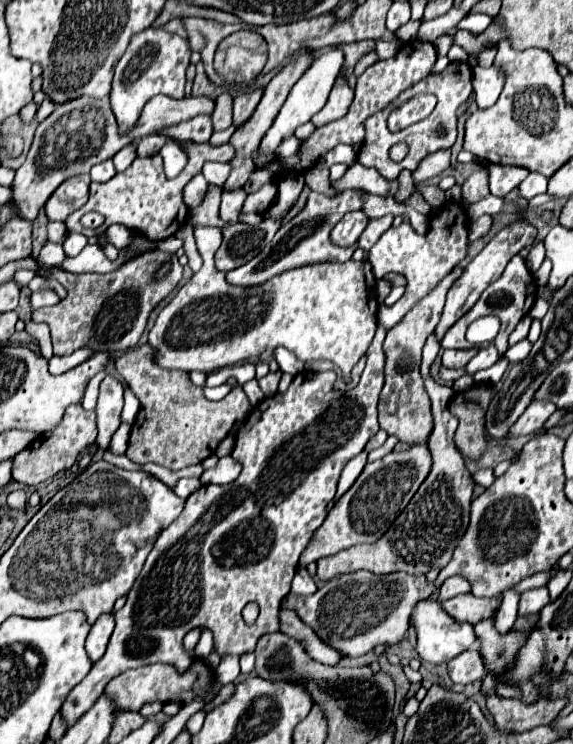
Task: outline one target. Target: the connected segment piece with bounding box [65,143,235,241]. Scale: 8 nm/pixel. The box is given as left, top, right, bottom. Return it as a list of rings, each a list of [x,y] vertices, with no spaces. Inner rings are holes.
[[[205,143],[205,145],[191,145],[191,147],[187,147],[187,153],[189,153],[189,163],[179,173],[179,177],[175,177],[175,179],[168,179],[165,175],[161,155],[151,155],[151,157],[137,157],[123,173],[117,173],[107,183],[91,183],[89,201],[81,209],[73,211],[65,219],[67,229],[71,233],[83,233],[87,237],[91,237],[91,235],[103,237],[103,231],[109,225],[121,223],[121,225],[125,225],[129,229],[135,229],[135,231],[143,233],[151,241],[161,241],[161,239],[167,239],[167,237],[175,235],[175,231],[187,221],[187,207],[183,203],[183,187],[187,185],[187,181],[197,171],[201,171],[205,161],[227,163],[235,155],[235,151],[233,151],[233,147],[229,143],[221,145],[221,147],[211,147],[209,143]],[[87,211],[101,213],[105,217],[105,223],[101,227],[97,227],[97,229],[83,229],[79,219]]]

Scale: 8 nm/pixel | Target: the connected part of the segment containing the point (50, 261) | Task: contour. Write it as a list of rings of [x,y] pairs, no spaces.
[[[49,241],[43,245],[43,249],[39,253],[41,265],[47,265],[47,267],[57,265],[57,263],[63,263],[65,259],[67,259],[67,255],[63,253],[63,247],[61,245],[55,245],[55,243],[49,243]]]

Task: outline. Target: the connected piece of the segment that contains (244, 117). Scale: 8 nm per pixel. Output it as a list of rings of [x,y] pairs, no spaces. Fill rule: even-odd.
[[[263,88],[252,89],[245,93],[245,95],[235,97],[235,103],[233,103],[233,107],[235,107],[235,115],[233,115],[235,127],[243,125],[243,121],[249,121],[249,117],[251,117],[251,113],[255,111],[259,99],[261,99],[263,95],[263,91]]]

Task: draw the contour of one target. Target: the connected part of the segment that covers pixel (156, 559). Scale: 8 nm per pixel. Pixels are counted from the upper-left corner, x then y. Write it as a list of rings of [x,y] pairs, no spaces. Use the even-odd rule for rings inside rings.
[[[375,339],[371,343],[371,347],[367,349],[367,365],[365,365],[365,371],[359,379],[359,385],[353,387],[351,391],[347,393],[341,393],[341,391],[335,391],[331,387],[331,371],[325,371],[325,373],[313,373],[313,371],[301,371],[299,375],[295,375],[293,383],[289,385],[287,393],[283,395],[273,395],[265,401],[261,401],[251,413],[249,413],[249,419],[247,419],[247,425],[237,433],[237,439],[235,439],[235,449],[231,453],[231,457],[241,463],[241,473],[239,473],[239,481],[231,481],[227,485],[205,485],[205,487],[199,487],[195,493],[189,495],[187,503],[185,503],[185,509],[183,513],[159,535],[159,539],[155,541],[155,547],[153,551],[149,553],[147,561],[145,561],[145,567],[141,571],[141,575],[137,577],[135,585],[131,587],[131,591],[127,593],[127,603],[121,611],[115,613],[115,631],[109,639],[109,645],[107,645],[107,651],[105,655],[93,663],[91,671],[87,673],[87,677],[69,693],[69,697],[65,699],[63,707],[61,707],[61,721],[71,727],[81,715],[85,715],[93,705],[95,701],[101,697],[105,685],[117,677],[119,673],[127,671],[127,669],[133,669],[133,667],[141,667],[141,665],[149,665],[149,663],[171,663],[175,665],[179,671],[185,671],[189,667],[189,663],[193,663],[197,656],[194,656],[194,651],[183,651],[183,637],[189,629],[195,629],[195,627],[209,627],[213,633],[213,639],[215,639],[214,653],[223,657],[223,655],[230,655],[235,657],[241,657],[245,653],[251,653],[255,649],[255,643],[261,635],[265,633],[273,633],[273,631],[279,631],[279,605],[283,601],[283,597],[289,593],[291,589],[291,579],[295,575],[295,569],[297,569],[297,561],[299,561],[299,555],[301,551],[305,549],[305,545],[309,543],[313,531],[323,523],[325,515],[327,515],[327,505],[331,503],[331,499],[335,497],[335,491],[337,491],[337,481],[339,481],[339,475],[343,471],[343,467],[347,465],[349,459],[353,459],[355,455],[359,455],[365,447],[365,443],[379,431],[379,423],[377,423],[377,399],[379,399],[379,393],[383,389],[383,367],[385,367],[385,357],[383,357],[383,347],[381,347],[381,341]],[[249,601],[257,601],[261,611],[259,611],[259,619],[253,623],[253,625],[247,625],[241,617],[241,611],[243,607],[249,603]]]

